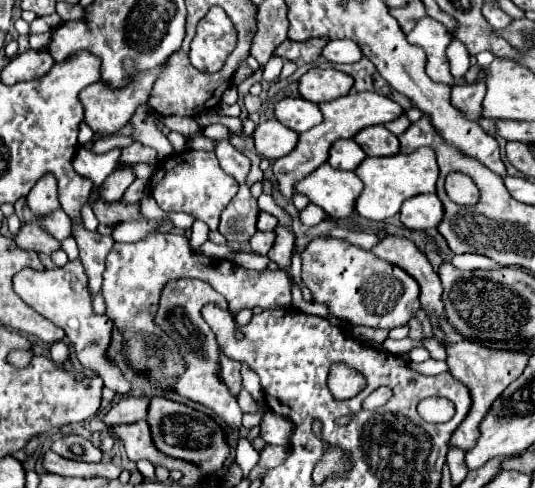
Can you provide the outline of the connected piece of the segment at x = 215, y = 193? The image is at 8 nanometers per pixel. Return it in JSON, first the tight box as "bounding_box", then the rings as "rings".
{"bounding_box":[150,149,236,229],"rings":[[[188,149],[158,163],[158,169],[150,179],[150,193],[162,211],[186,211],[208,223],[210,229],[218,229],[220,213],[236,195],[236,181],[222,171],[214,153]]]}

